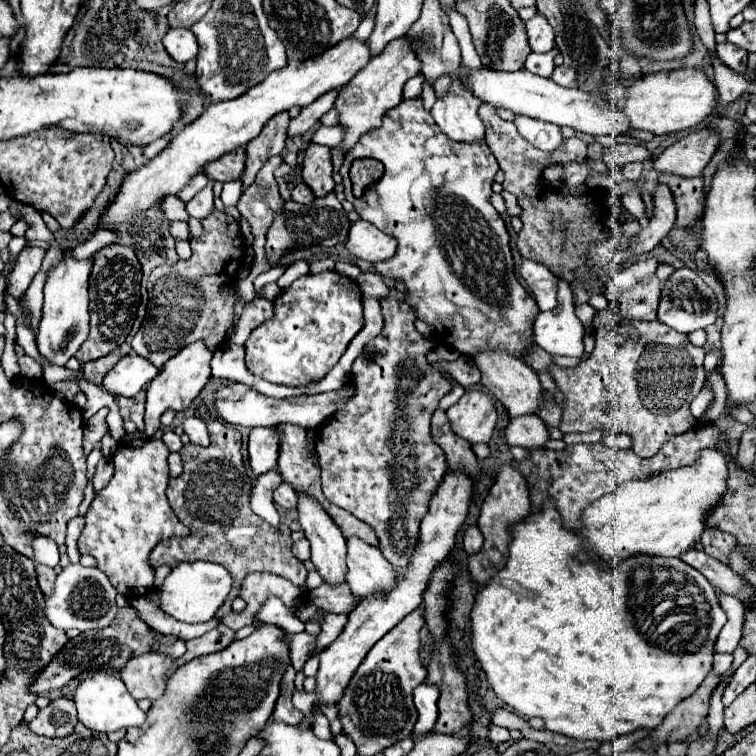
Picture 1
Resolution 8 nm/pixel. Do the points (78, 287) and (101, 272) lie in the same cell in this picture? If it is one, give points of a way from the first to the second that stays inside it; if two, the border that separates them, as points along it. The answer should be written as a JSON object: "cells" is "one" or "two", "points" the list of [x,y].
{"cells":"two","points":[[75,357],[82,343],[88,338],[89,333],[88,287],[92,268],[91,258]]}

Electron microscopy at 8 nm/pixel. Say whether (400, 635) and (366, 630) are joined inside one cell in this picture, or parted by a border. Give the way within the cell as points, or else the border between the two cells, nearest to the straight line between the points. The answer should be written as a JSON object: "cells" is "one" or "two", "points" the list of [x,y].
{"cells":"two","points":[[350,682],[356,669],[362,664],[370,649],[384,635],[392,631],[396,625],[399,625],[406,615],[419,609],[422,605]]}

